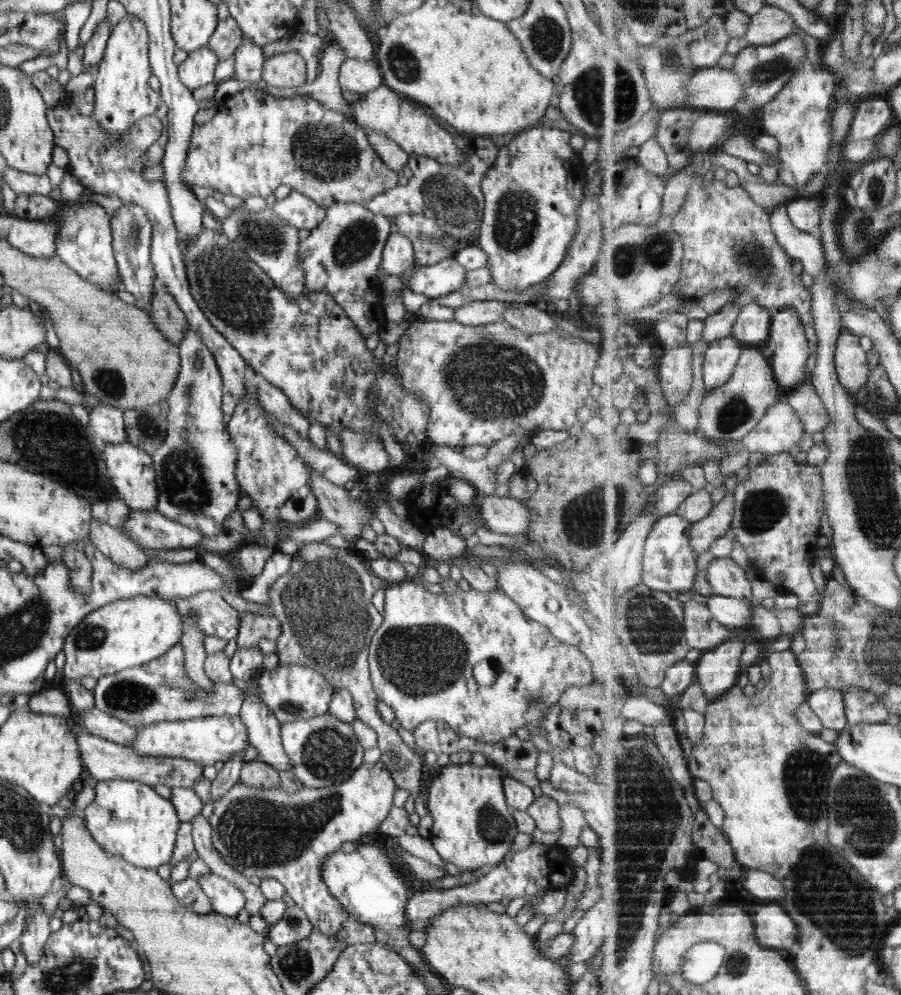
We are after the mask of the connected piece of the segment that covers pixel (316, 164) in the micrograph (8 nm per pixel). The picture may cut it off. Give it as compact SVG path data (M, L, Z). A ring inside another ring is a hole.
M250 89L238 92L237 94L226 97L222 103L219 104L218 112L216 116L206 122L206 124L196 125L193 129L192 140L190 140L190 148L188 148L188 156L186 156L186 162L182 169L182 176L185 183L190 187L202 186L202 188L214 188L216 191L225 194L232 194L234 196L240 196L242 199L247 199L249 196L262 196L267 197L274 193L274 190L280 186L280 184L287 184L294 191L302 193L304 196L310 197L315 200L320 207L328 209L334 204L342 202L354 202L363 203L377 194L383 193L386 189L394 188L396 185L402 183L402 179L399 175L390 170L384 164L384 162L378 157L378 154L370 146L366 134L364 134L363 128L360 128L354 119L346 118L346 115L342 113L336 113L334 109L325 108L320 103L317 103L315 99L309 95L296 96L296 98L274 98L266 91L262 89Z

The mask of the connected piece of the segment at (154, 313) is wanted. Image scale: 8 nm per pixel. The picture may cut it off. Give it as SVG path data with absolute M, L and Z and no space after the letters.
M159 282L155 286L148 313L155 327L172 344L179 345L190 329L182 309Z

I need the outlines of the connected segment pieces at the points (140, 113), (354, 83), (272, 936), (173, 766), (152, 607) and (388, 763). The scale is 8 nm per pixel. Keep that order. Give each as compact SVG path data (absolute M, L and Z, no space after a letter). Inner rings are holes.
M133 14L127 15L119 20L119 23L111 29L107 45L102 60L99 62L98 74L94 87L94 112L92 117L98 121L102 129L110 135L120 135L125 137L128 129L134 127L139 119L146 116L154 116L162 124L162 135L160 139L152 144L146 154L144 154L144 164L146 162L161 164L166 151L168 141L168 108L161 98L161 94L152 90L148 80L152 76L152 68L149 61L149 34L141 18Z
M344 59L338 70L338 81L344 91L364 93L381 87L383 76L379 65L373 60Z
M296 904L287 907L284 916L266 929L266 939L272 940L278 947L304 940L313 931L307 914Z
M67 717L69 728L76 735L80 756L84 766L96 780L133 780L140 781L153 787L156 784L164 784L170 788L190 787L202 777L203 767L196 764L196 761L184 760L183 758L168 758L167 756L140 756L129 746L120 746L109 740L90 734L84 728L76 725L76 722Z
M136 596L97 609L67 634L63 644L65 664L62 677L77 681L84 676L99 679L157 659L181 641L184 624L178 615L176 602Z
M306 543L300 552L294 554L292 566L287 575L280 576L274 585L268 589L268 606L271 608L272 618L280 624L280 637L278 637L275 653L282 666L301 664L319 672L334 688L345 689L354 699L356 718L376 731L378 748L380 748L383 767L393 776L398 787L407 790L414 799L420 794L420 780L426 770L430 758L418 755L415 749L406 745L394 729L382 720L378 713L378 697L374 692L373 683L369 673L369 644L378 628L382 625L383 616L373 605L372 598L377 590L385 587L383 579L370 574L368 568L362 564L360 552L332 548L323 543Z

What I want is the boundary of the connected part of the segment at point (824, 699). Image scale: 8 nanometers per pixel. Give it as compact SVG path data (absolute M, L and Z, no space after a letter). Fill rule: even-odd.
M841 689L812 691L809 698L809 704L822 717L827 728L842 731L852 725L847 713L846 694Z

